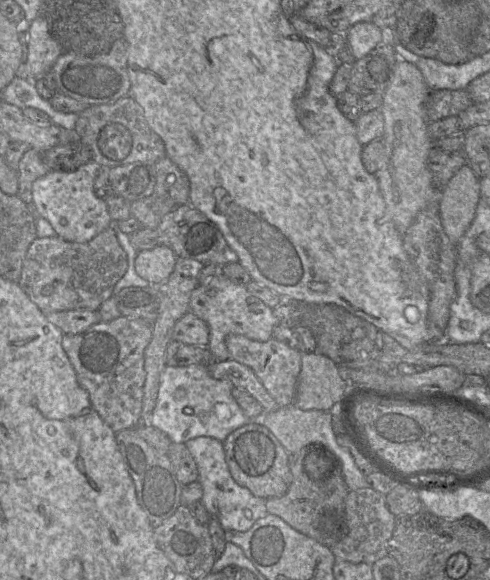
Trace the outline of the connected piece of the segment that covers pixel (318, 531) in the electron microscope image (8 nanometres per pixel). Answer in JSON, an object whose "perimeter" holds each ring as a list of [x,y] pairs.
{"perimeter":[[[312,443],[289,455],[292,482],[281,497],[266,499],[268,513],[282,518],[294,529],[332,547],[347,535],[345,498],[349,493],[340,459],[321,443]]]}

